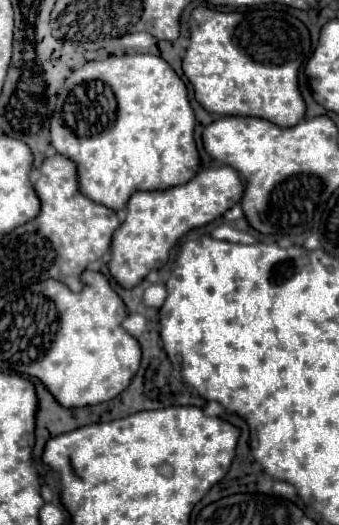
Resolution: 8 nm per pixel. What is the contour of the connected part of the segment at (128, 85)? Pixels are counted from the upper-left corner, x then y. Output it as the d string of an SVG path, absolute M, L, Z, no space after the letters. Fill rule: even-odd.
M149 53L113 55L73 71L59 91L51 117L51 145L77 163L81 193L113 211L121 211L139 189L169 189L191 181L199 171L193 131L195 111L187 97L187 85L163 57Z

